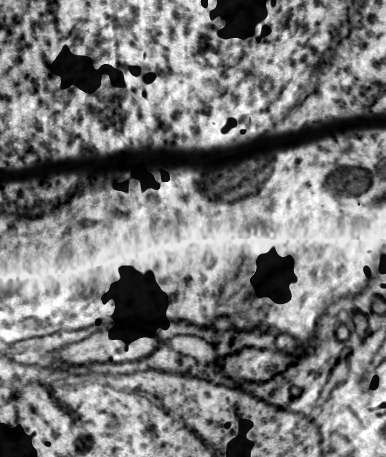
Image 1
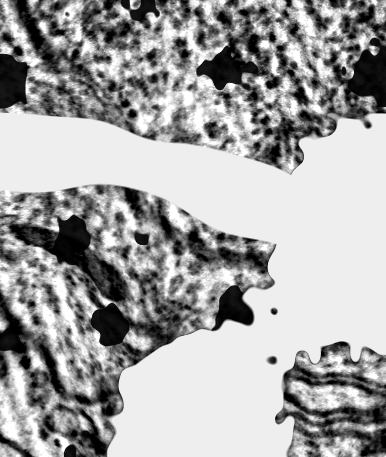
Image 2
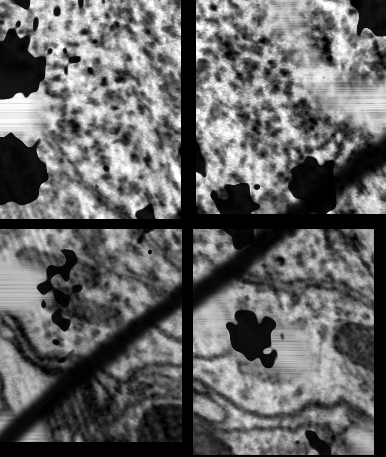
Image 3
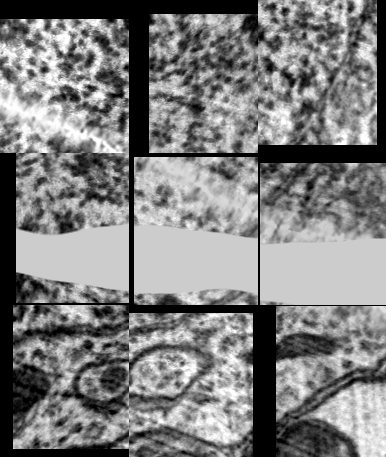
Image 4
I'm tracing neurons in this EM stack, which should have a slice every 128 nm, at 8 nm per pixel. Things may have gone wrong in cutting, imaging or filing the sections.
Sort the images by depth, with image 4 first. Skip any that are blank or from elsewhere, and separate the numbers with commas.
4, 3, 2, 1

